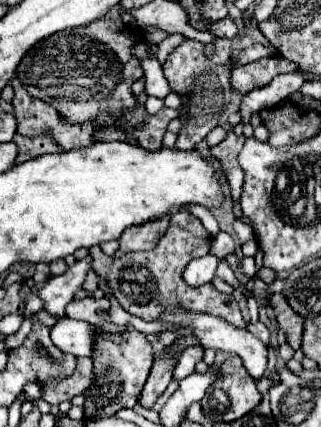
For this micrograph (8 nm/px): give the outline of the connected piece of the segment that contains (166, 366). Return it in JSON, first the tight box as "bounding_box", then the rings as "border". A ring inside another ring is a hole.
{"bounding_box":[138,346,176,410],"border":[[[168,346],[170,350],[170,360],[160,360],[160,362],[154,362],[152,370],[150,370],[150,376],[144,384],[144,390],[138,398],[138,404],[144,408],[144,410],[150,410],[154,406],[154,402],[158,400],[158,396],[166,390],[170,378],[172,378],[172,370],[176,366],[176,356],[172,354],[172,348]]]}

